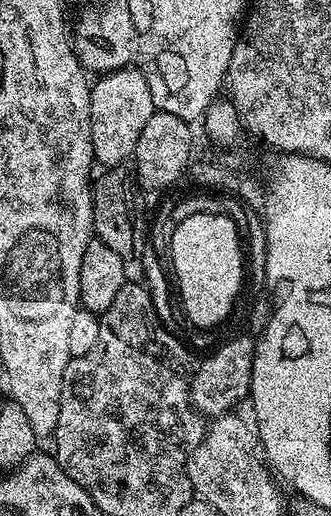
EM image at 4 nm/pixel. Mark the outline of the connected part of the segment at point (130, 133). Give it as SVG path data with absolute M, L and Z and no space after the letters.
M118 68L112 72L104 72L99 81L91 84L91 133L93 134L93 154L96 161L103 166L126 164L134 157L137 138L141 138L141 130L145 130L145 122L156 112L153 106L153 94L149 94L149 82L145 82L145 74L136 68Z

